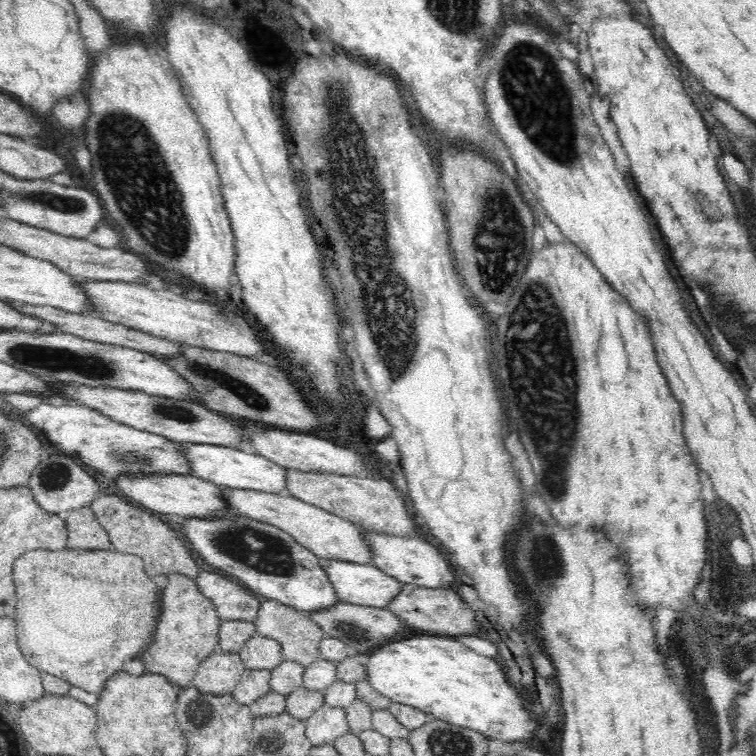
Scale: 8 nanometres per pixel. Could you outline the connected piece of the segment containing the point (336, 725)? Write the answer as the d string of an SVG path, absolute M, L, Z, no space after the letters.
M322 705L305 720L306 736L313 747L333 743L337 738L350 733L343 707Z

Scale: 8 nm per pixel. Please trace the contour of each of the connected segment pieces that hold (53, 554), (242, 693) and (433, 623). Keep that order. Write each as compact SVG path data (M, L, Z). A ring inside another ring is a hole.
M64 549L64 550L30 550L25 552L22 558L14 564L14 584L18 590L18 606L16 606L16 628L17 639L24 658L40 671L44 671L71 685L78 686L86 692L98 694L102 692L105 683L112 674L122 671L124 662L130 658L136 658L136 654L152 640L152 632L156 630L158 620L158 586L154 584L152 578L144 574L143 561L134 554L124 554L120 551L109 549L84 550L84 549Z
M246 668L232 695L243 705L252 704L271 691L270 678L271 669L254 670Z
M402 584L402 590L396 598L390 600L386 608L405 620L409 626L420 628L424 632L440 636L464 636L478 634L482 628L476 621L476 614L470 608L462 606L460 594L452 589L422 588L415 584Z

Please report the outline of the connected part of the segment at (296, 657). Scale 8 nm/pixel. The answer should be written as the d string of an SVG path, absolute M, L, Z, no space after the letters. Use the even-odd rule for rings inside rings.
M268 599L262 602L253 623L258 635L264 635L280 642L283 660L299 662L307 667L320 658L318 648L325 637L324 631L303 610L296 610L281 602Z

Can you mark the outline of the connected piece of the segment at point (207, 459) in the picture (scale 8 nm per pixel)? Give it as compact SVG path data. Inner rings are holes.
M178 442L178 445L180 445L180 451L186 455L188 465L194 471L196 478L212 482L219 487L241 488L242 490L255 490L278 495L286 493L286 469L268 458L215 444Z

